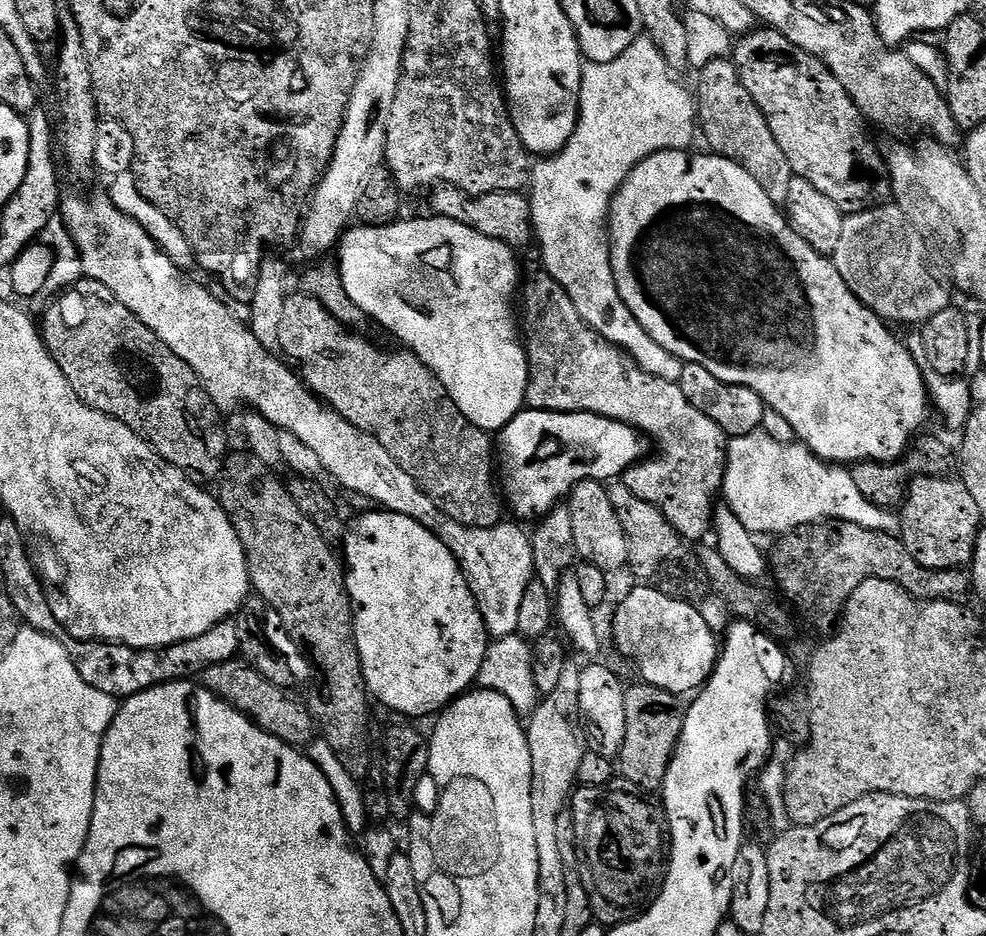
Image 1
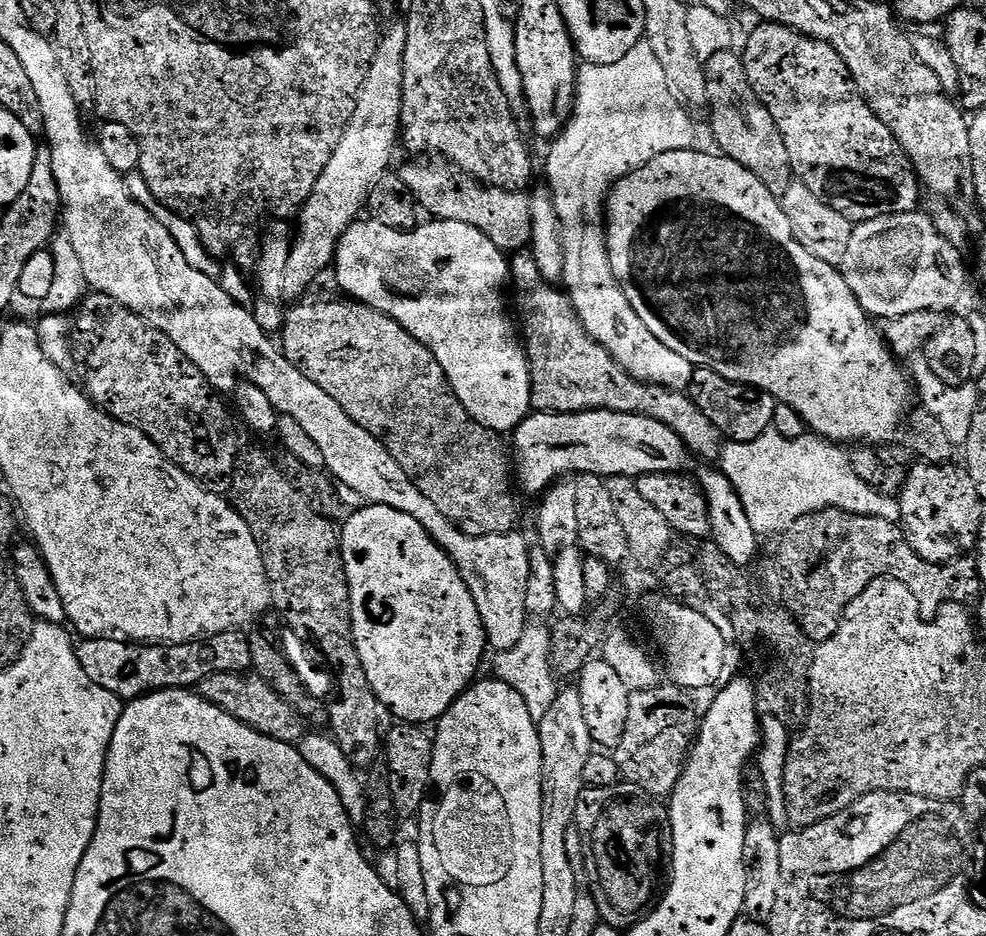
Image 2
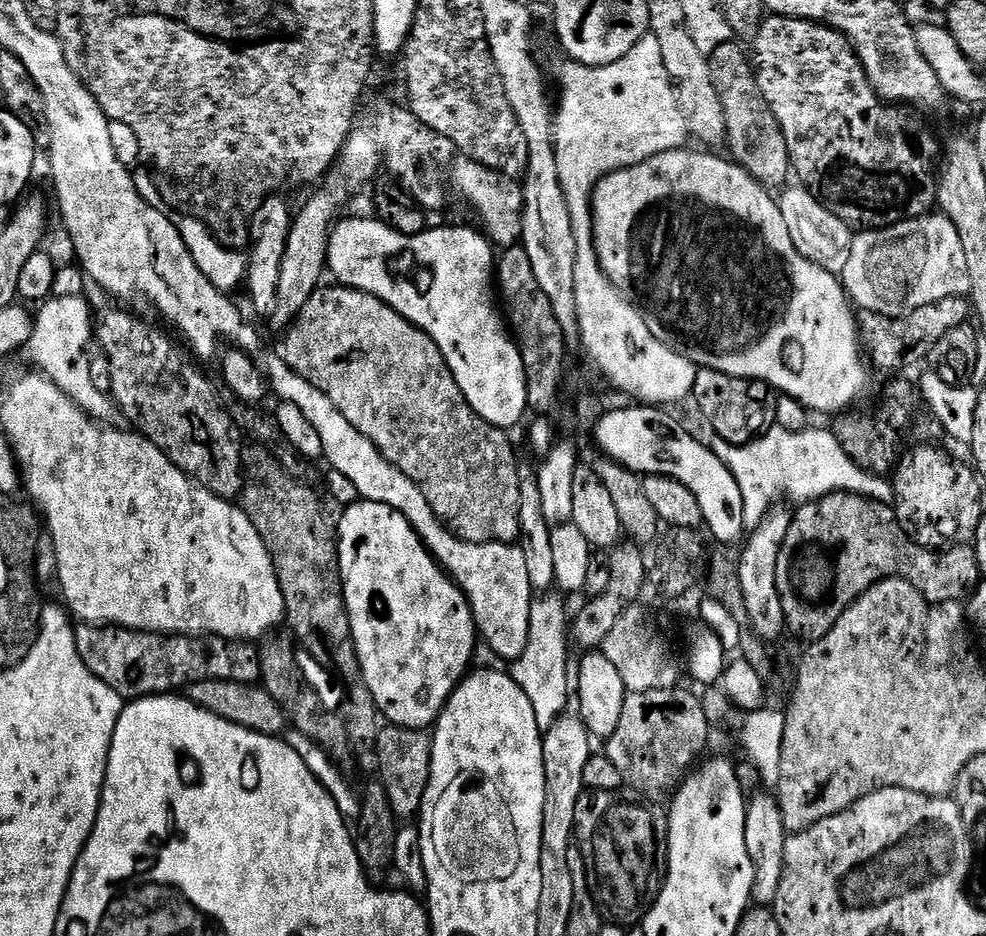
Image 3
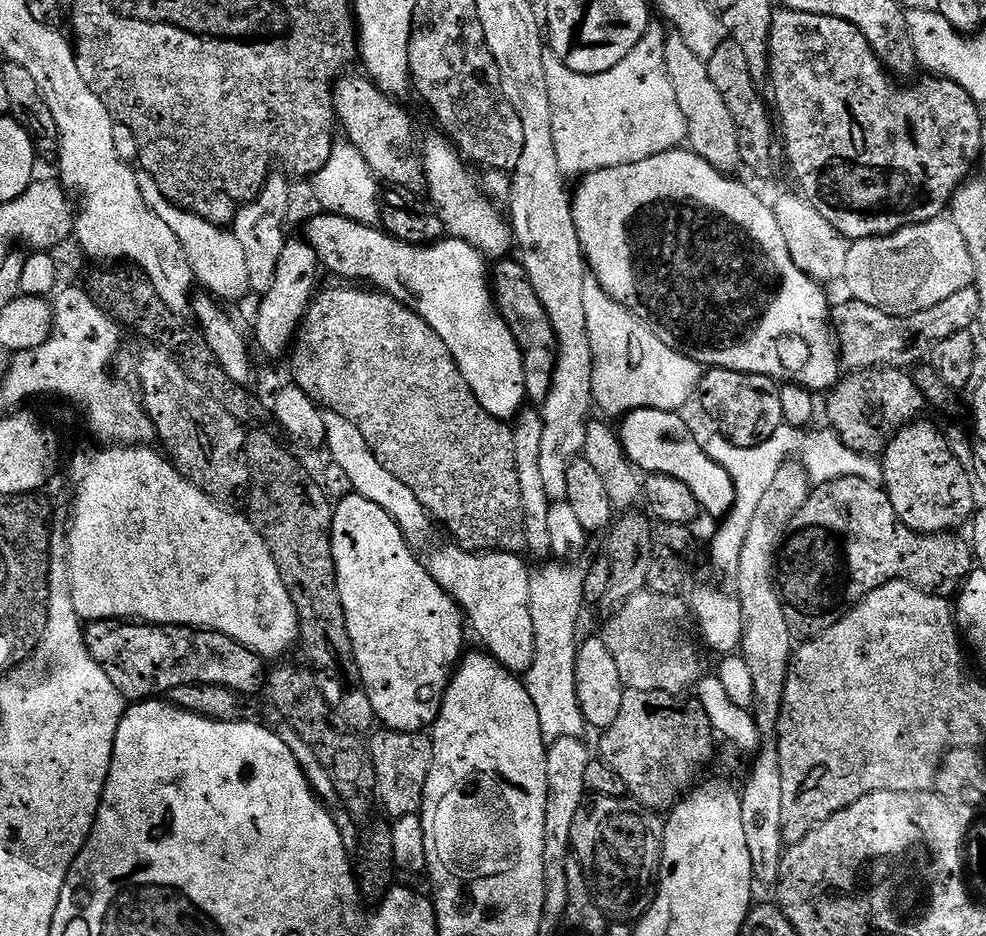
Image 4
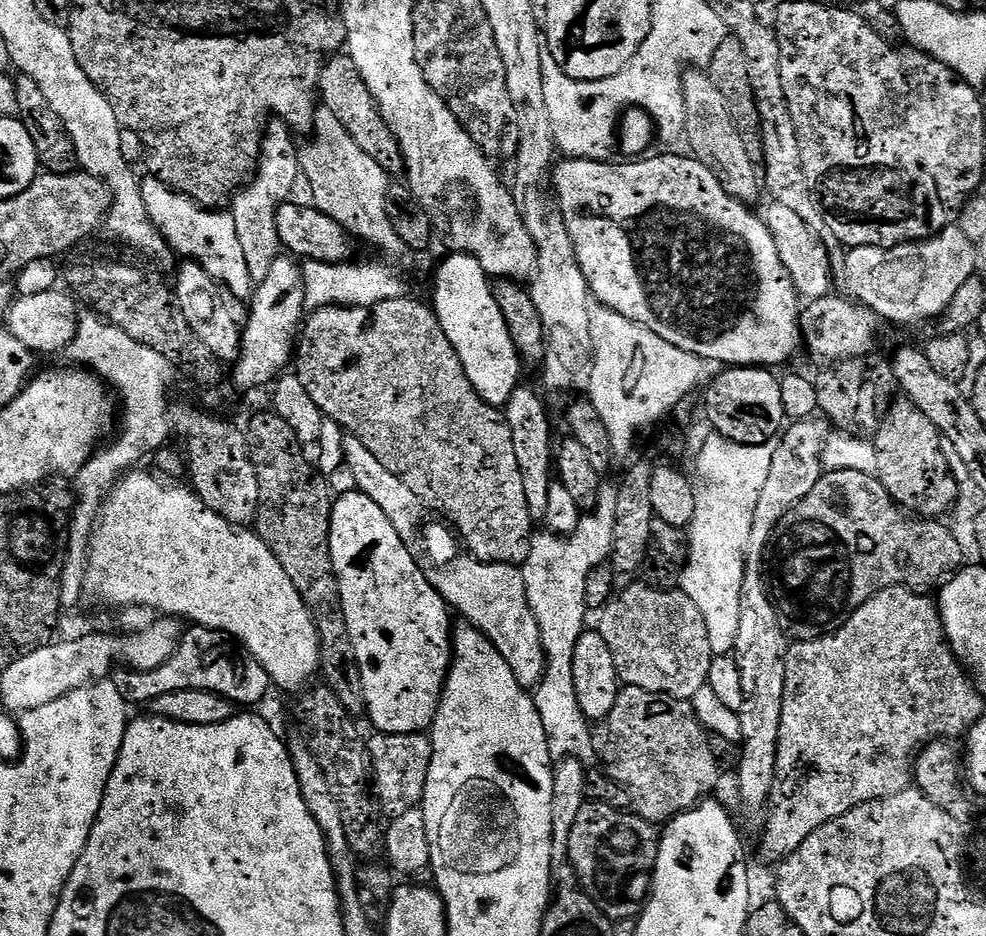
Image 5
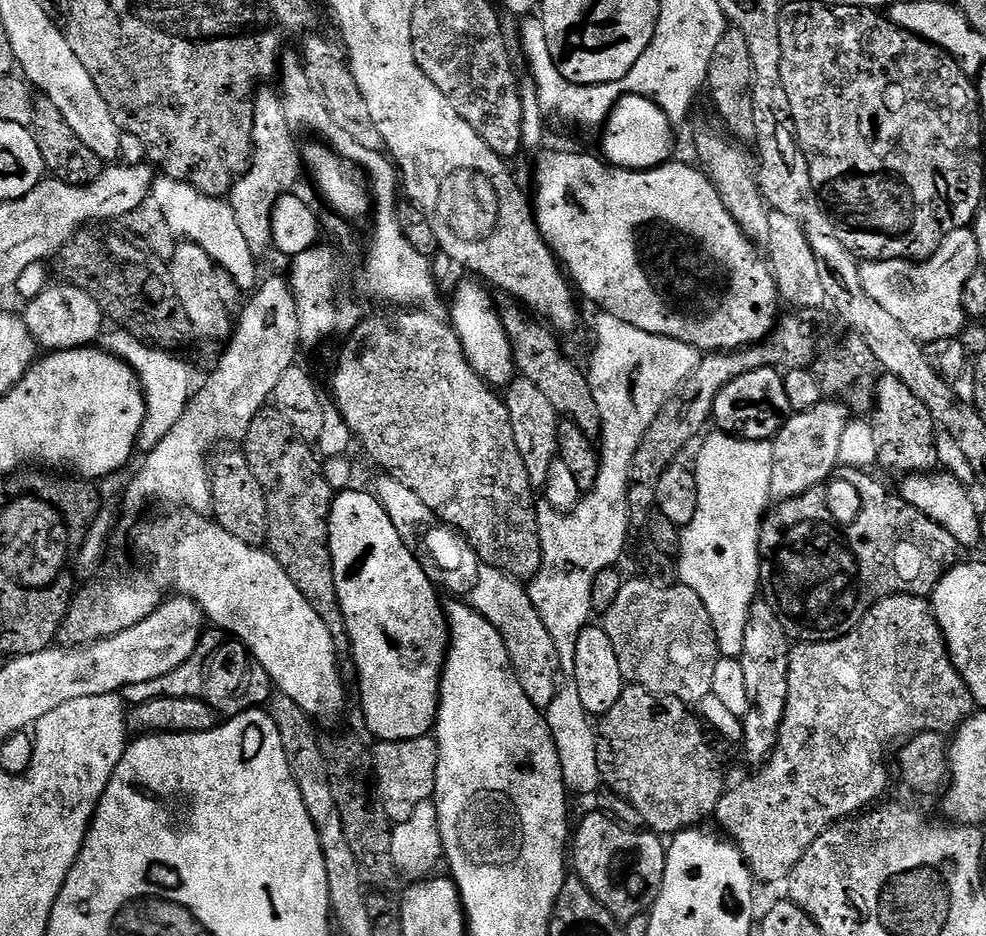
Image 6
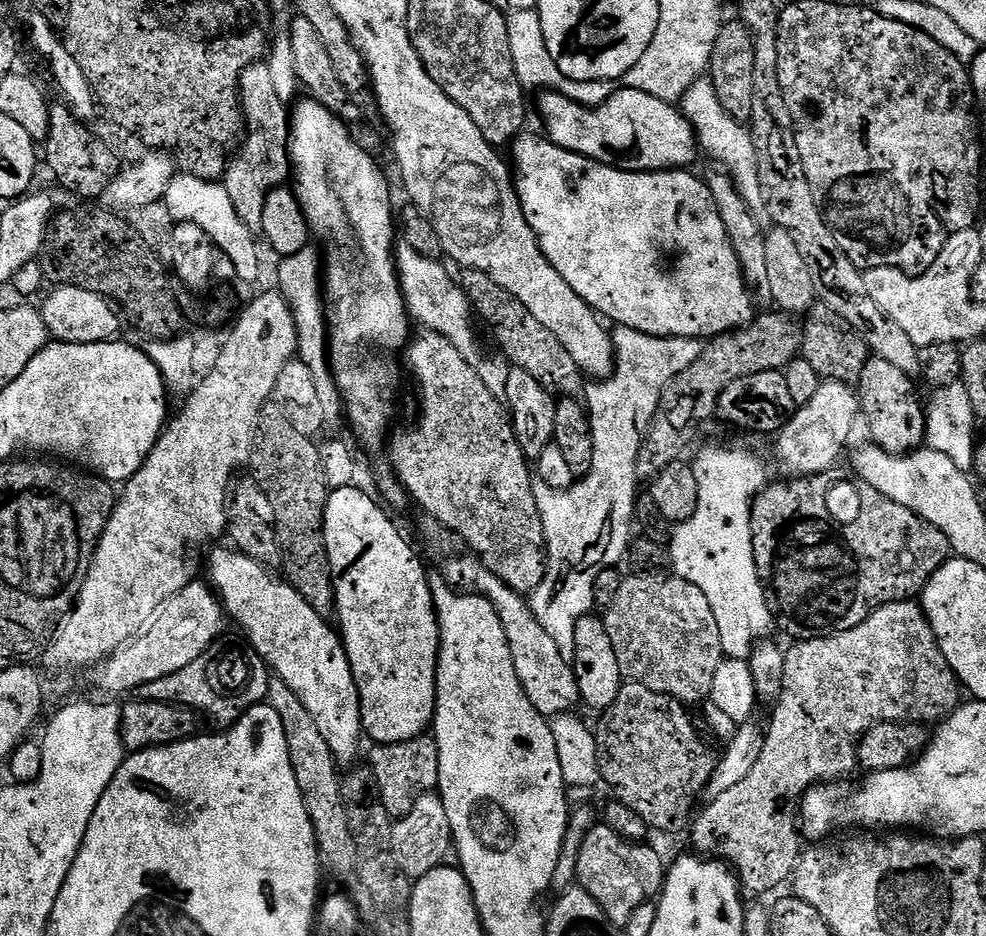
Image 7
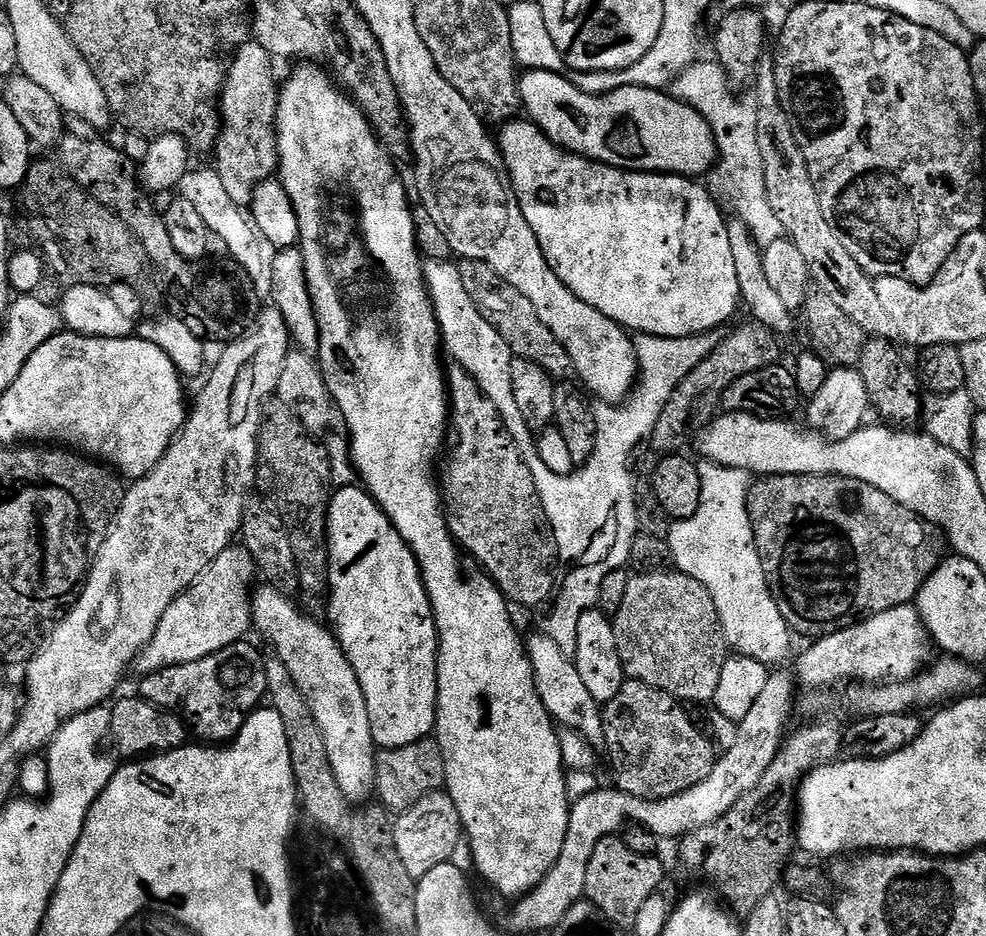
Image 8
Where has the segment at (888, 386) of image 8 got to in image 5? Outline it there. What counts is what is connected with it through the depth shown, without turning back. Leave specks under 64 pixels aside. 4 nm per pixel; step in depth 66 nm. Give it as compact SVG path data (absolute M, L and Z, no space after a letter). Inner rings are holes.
M907 398L893 399L876 429L874 443L878 466L874 473L881 486L901 508L920 518L940 518L952 508L962 492L961 485L948 471L945 441L940 432Z

